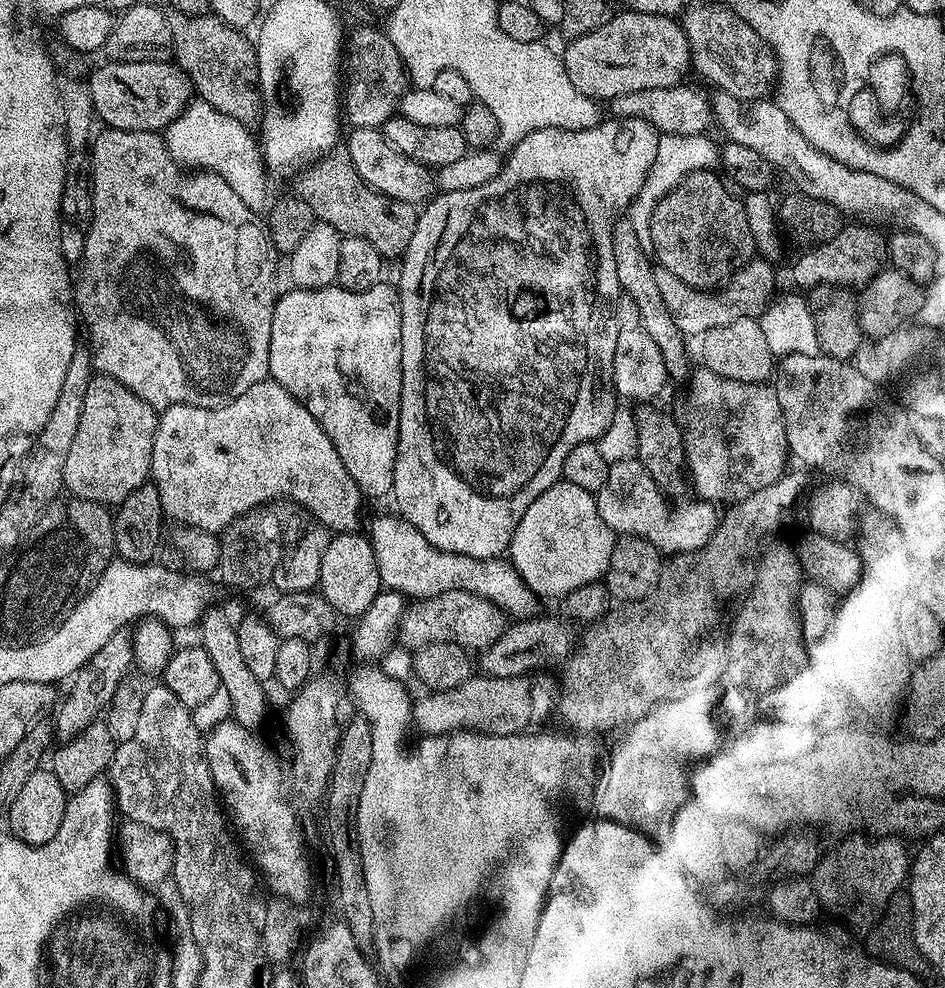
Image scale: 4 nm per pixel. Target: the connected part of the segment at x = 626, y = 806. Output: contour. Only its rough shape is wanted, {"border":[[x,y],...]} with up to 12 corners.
{"border":[[703,697],[629,724],[591,811],[666,842],[689,803],[684,760],[719,753]]}

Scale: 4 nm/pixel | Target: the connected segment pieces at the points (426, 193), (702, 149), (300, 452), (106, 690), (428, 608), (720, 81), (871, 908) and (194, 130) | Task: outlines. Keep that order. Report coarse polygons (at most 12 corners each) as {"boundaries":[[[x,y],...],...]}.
{"boundaries":[[[352,128],[346,151],[362,182],[415,205],[433,173],[398,154],[380,128]],[[661,135],[626,212],[638,246],[651,253],[658,202],[689,174],[715,169],[707,135]],[[271,378],[156,421],[165,517],[223,533],[288,501],[355,532],[362,493]],[[131,627],[71,677],[54,712],[61,741],[95,724],[133,671]],[[466,590],[419,600],[398,640],[411,650],[454,642],[489,648],[506,613]],[[689,7],[692,68],[713,89],[762,100],[770,45],[736,11]],[[892,834],[852,836],[810,873],[849,925],[880,919],[910,876]],[[196,98],[168,125],[174,160],[216,172],[260,214],[266,169],[245,121]]]}

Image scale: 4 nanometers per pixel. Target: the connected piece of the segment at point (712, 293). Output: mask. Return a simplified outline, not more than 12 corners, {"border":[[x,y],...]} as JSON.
{"border":[[753,258],[719,290],[656,268],[658,290],[685,338],[759,317],[776,272]]}

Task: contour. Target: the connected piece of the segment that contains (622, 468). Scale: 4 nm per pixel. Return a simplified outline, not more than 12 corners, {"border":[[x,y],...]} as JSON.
{"border":[[636,458],[611,465],[602,522],[662,554],[706,546],[717,505],[671,508]]}

